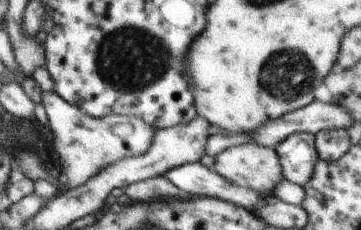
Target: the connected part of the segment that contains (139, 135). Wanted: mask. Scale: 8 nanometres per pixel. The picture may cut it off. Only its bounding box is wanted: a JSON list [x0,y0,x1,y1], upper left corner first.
[41,90,158,190]

